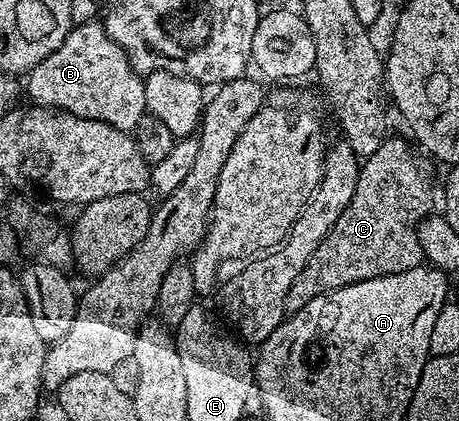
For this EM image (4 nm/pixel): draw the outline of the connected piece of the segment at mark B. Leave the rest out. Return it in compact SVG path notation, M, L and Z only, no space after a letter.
M89 20L76 24L65 35L65 43L49 55L49 59L41 59L37 67L28 69L25 74L25 93L36 105L44 105L46 109L68 109L73 115L81 115L85 119L97 119L101 123L109 123L109 127L133 131L139 120L147 112L145 103L144 78L129 63L125 51L107 34L102 24Z

